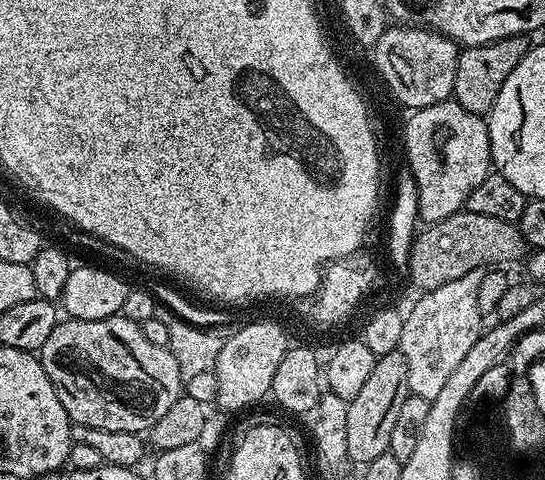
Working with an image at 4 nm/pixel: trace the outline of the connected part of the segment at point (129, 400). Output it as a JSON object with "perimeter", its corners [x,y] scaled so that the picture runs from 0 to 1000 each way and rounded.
{"perimeter":[[[224,654],[204,656],[180,669],[150,669],[149,665],[127,665],[123,660],[112,663],[92,694],[92,702],[84,702],[84,719],[77,719],[77,727],[70,735],[70,746],[75,760],[84,769],[84,785],[92,785],[92,794],[106,819],[106,835],[114,835],[125,871],[130,873],[134,881],[149,881],[172,894],[217,894],[218,898],[270,902],[277,898],[283,883],[310,856],[312,844],[319,844],[319,835],[330,831],[334,821],[334,792],[330,771],[327,769],[327,752],[319,752],[319,744],[308,731],[306,723],[281,719],[268,702],[268,694],[261,694],[255,673],[235,667]]]}

